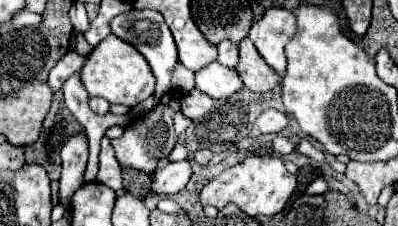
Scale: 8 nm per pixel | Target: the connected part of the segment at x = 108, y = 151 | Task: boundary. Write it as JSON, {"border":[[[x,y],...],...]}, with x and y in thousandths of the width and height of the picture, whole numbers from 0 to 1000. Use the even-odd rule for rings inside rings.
{"border":[[[269,611],[254,619],[254,681],[249,681],[249,761],[244,761],[244,805],[264,814],[284,841],[309,832],[309,796],[304,796],[304,735],[289,699],[289,673],[274,637]]]}

